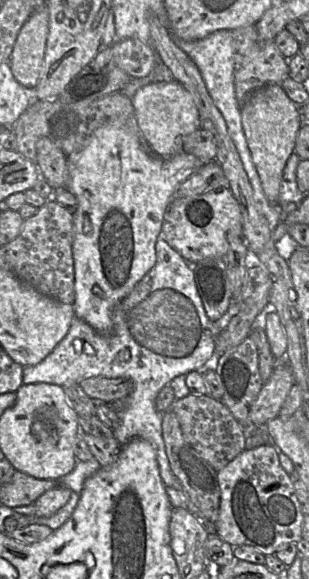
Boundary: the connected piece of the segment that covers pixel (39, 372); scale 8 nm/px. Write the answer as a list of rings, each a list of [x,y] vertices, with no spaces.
[[[163,238],[156,242],[155,266],[135,285],[133,290],[120,301],[113,310],[113,330],[109,334],[99,334],[83,320],[73,318],[65,338],[39,364],[23,368],[23,384],[47,383],[53,385],[79,384],[91,377],[128,378],[134,382],[133,392],[126,398],[125,408],[117,411],[120,424],[113,429],[114,438],[121,446],[134,438],[151,443],[156,451],[160,476],[166,487],[181,491],[181,483],[173,474],[162,436],[163,414],[157,411],[155,401],[160,390],[169,385],[177,376],[187,375],[191,371],[214,369],[216,357],[215,339],[227,327],[231,318],[226,313],[217,321],[211,321],[205,311],[198,292],[192,265],[187,262]]]

